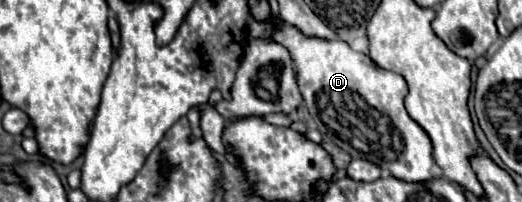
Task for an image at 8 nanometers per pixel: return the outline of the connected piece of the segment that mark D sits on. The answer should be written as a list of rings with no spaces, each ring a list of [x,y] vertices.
[[[279,22],[279,30],[271,36],[293,52],[297,64],[297,80],[311,118],[317,128],[351,158],[363,158],[389,170],[405,182],[431,180],[431,140],[425,130],[409,118],[403,98],[407,96],[405,80],[389,70],[377,68],[367,54],[355,52],[343,40],[307,38],[297,28]]]

